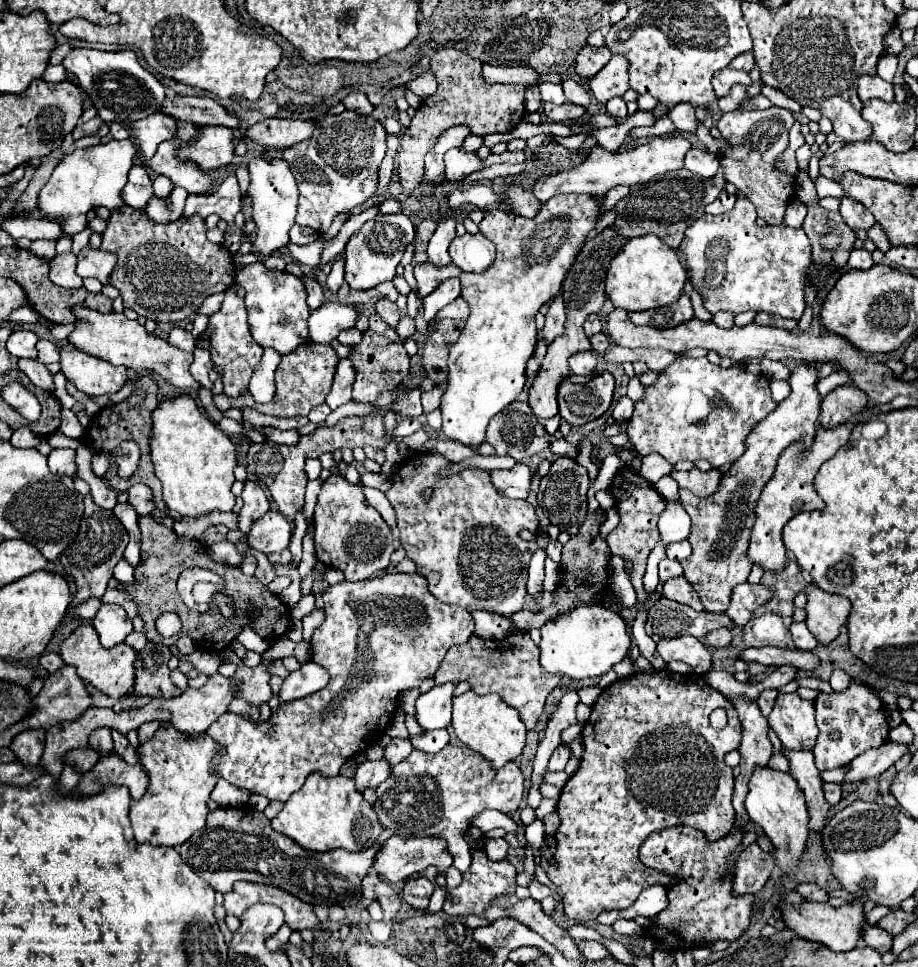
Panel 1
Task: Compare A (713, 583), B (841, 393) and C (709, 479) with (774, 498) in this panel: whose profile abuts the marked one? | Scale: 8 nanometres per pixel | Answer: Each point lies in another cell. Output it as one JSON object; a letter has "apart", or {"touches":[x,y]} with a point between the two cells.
{"A":{"touches":[767,482]},"B":{"touches":[838,425]},"C":"apart"}

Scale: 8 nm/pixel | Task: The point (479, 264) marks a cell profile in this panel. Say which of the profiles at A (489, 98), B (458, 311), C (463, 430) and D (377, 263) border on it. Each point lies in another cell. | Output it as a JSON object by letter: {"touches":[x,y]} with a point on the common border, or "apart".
{"A":"apart","B":"apart","C":{"touches":[492,261]},"D":"apart"}

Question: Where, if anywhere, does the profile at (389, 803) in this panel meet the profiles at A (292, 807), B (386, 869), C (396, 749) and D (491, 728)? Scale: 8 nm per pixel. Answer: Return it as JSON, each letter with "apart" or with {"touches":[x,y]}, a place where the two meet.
{"A":{"touches":[377,816]},"B":{"touches":[432,838]},"C":{"touches":[402,760]},"D":{"touches":[485,758]}}

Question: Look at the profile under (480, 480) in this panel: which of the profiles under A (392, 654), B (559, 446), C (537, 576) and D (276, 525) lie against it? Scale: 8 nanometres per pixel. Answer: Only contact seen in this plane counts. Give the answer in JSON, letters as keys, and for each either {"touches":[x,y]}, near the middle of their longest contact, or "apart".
{"A":{"touches":[440,599]},"B":"apart","C":{"touches":[527,570]},"D":"apart"}

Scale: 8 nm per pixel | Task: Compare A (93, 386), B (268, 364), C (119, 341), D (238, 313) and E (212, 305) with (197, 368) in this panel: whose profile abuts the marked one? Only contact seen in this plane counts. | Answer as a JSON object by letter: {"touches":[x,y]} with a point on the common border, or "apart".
{"A":"apart","B":"apart","C":{"touches":[191,373]},"D":{"touches":[209,353]},"E":"apart"}

